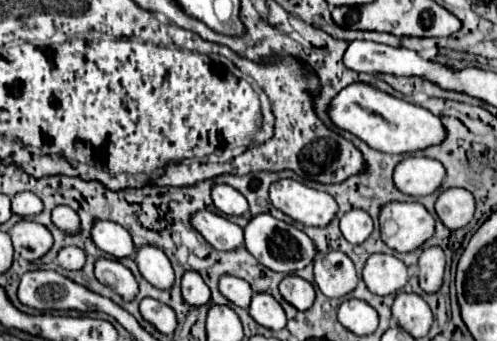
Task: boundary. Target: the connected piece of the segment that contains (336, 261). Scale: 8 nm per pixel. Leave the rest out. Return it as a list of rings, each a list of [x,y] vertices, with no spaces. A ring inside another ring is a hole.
[[[330,251],[314,259],[314,279],[326,297],[344,297],[358,281],[354,263],[340,251]]]

